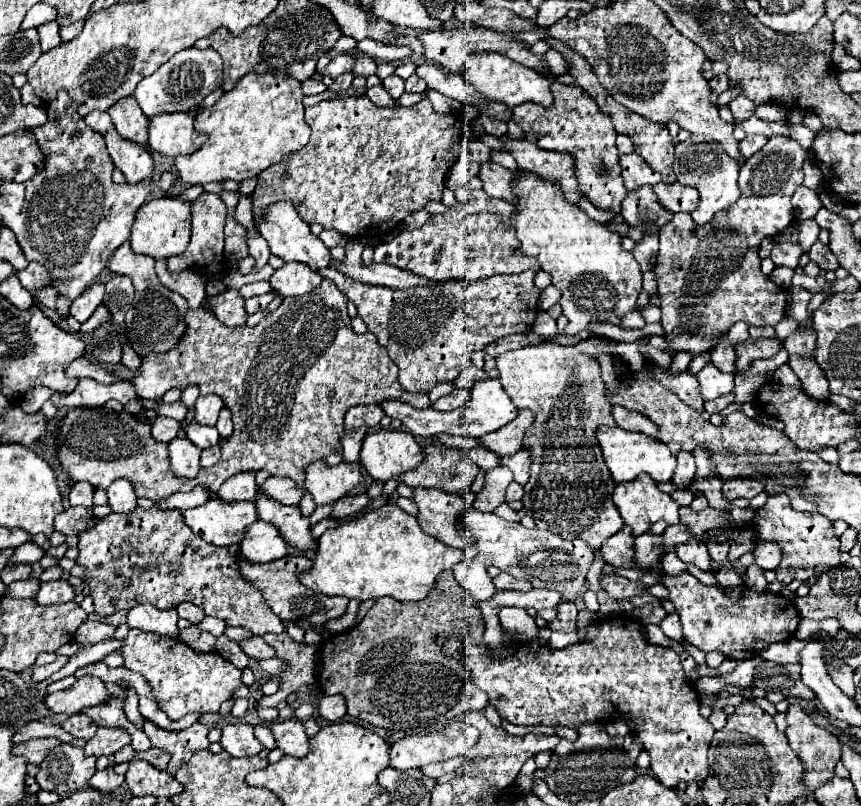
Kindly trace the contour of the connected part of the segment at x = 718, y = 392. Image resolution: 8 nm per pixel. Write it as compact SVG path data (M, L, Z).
M713 363L705 365L695 377L701 383L703 399L717 399L717 397L733 391L733 375L721 373Z

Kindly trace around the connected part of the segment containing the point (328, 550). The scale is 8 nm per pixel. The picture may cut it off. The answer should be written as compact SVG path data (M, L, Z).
M389 503L363 517L347 519L327 529L317 541L311 569L299 575L299 583L329 597L339 595L367 601L387 595L401 603L409 603L425 599L437 575L445 569L453 569L461 557L461 549L447 547L439 539L427 535L413 515Z

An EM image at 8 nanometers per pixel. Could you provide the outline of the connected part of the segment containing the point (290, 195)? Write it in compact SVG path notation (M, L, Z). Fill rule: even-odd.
M367 95L321 101L305 109L305 121L313 129L307 147L295 155L287 155L287 159L259 175L259 185L253 191L255 219L261 219L261 211L275 201L291 201L309 225L319 223L347 237L383 235L407 215L421 211L429 201L441 201L445 175L467 151L469 143L463 117L457 113L437 113L429 99L413 107L377 107Z

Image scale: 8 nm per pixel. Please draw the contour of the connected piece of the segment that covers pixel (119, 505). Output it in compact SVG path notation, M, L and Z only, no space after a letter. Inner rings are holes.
M117 479L109 485L107 489L109 495L109 505L113 507L115 513L131 513L137 507L137 495L129 479Z

